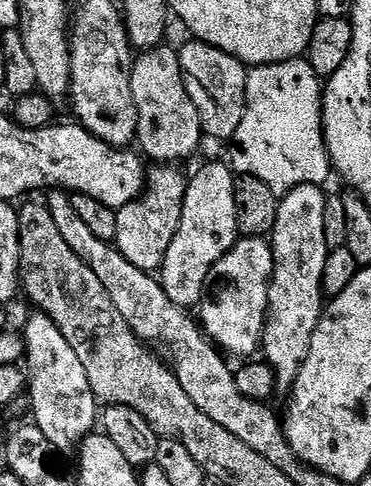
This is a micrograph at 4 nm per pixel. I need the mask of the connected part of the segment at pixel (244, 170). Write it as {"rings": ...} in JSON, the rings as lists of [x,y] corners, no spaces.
{"rings":[[[302,58],[253,67],[246,76],[244,120],[236,128],[228,157],[235,175],[255,177],[278,196],[304,184],[325,187],[327,167],[318,163],[324,158],[323,93],[323,79]]]}

